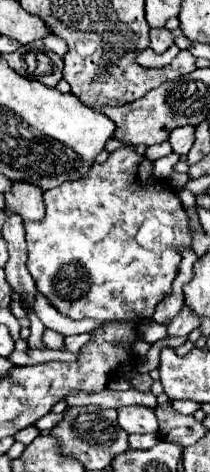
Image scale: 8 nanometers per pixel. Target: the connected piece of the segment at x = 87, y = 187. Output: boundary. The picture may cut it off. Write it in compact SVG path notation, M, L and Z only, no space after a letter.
M124 146L112 152L104 164L94 164L84 178L76 182L66 182L54 190L44 192L44 220L24 224L28 242L26 266L36 282L36 288L62 316L70 320L150 318L160 298L172 292L170 284L178 274L180 250L184 246L192 246L190 216L186 208L182 208L178 194L172 194L166 182L152 178L150 160L132 152L132 146Z

